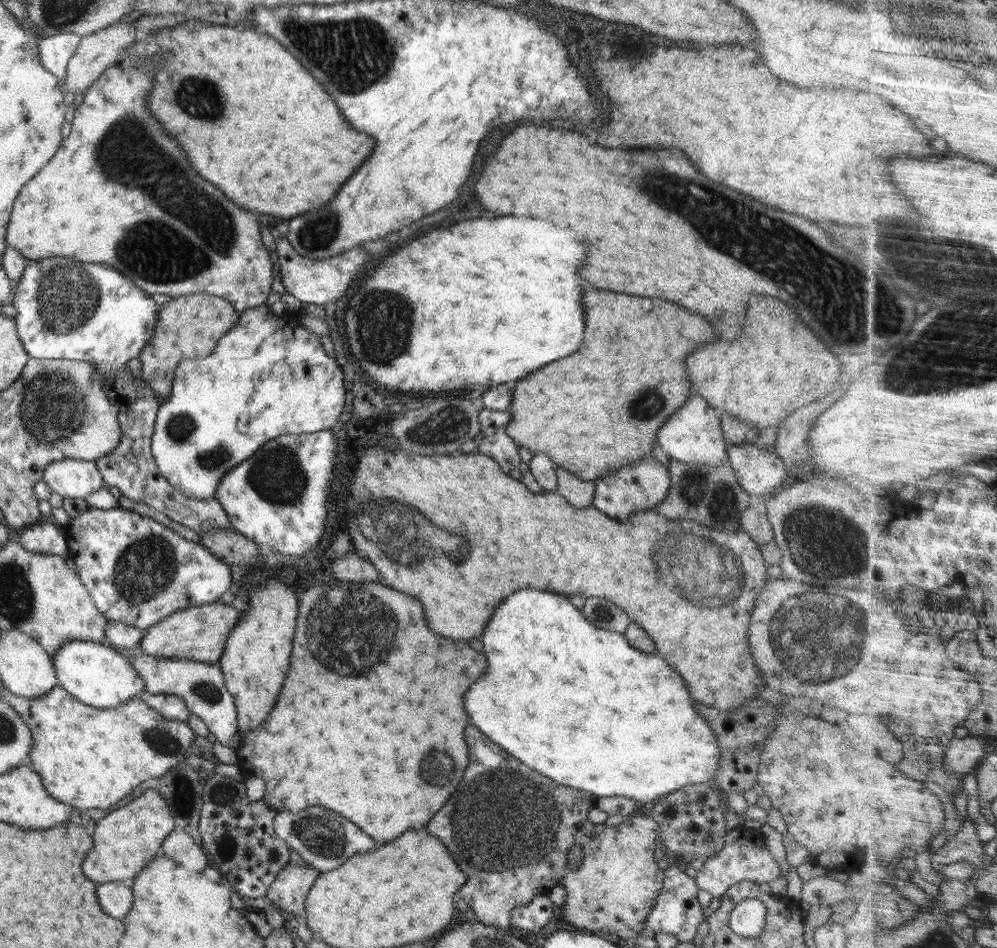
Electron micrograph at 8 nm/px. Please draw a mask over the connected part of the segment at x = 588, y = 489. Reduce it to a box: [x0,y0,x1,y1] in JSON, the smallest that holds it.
[557,467,595,508]

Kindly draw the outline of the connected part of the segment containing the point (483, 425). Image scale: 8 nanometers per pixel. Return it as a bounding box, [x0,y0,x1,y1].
[460,409,521,472]

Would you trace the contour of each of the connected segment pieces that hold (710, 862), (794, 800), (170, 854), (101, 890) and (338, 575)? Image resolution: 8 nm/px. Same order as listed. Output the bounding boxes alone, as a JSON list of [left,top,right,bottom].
[[694,824,780,898],[757,705,948,878],[161,828,208,871],[96,882,132,918],[328,554,381,583]]

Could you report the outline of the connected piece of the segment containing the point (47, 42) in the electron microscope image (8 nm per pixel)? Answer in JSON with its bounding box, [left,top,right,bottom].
[37,33,80,88]

